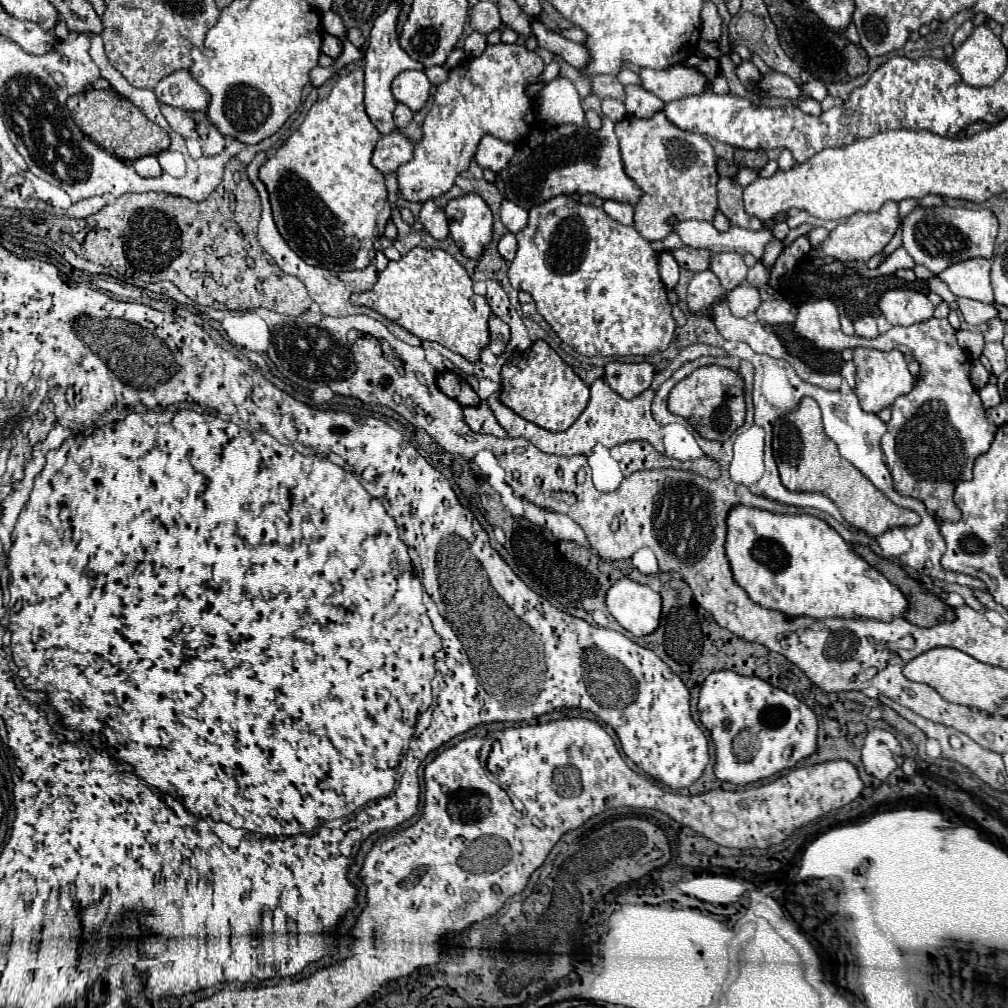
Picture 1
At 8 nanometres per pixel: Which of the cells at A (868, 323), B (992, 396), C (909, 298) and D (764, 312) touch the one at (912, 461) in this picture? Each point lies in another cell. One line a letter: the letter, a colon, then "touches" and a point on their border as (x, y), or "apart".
A: touches (866, 337)
B: touches (980, 400)
C: touches (913, 323)
D: touches (797, 313)

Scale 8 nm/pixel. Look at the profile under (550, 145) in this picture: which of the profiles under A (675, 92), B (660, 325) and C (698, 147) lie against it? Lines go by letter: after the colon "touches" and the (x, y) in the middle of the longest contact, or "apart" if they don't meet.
A: apart
B: touches (549, 199)
C: touches (624, 166)

